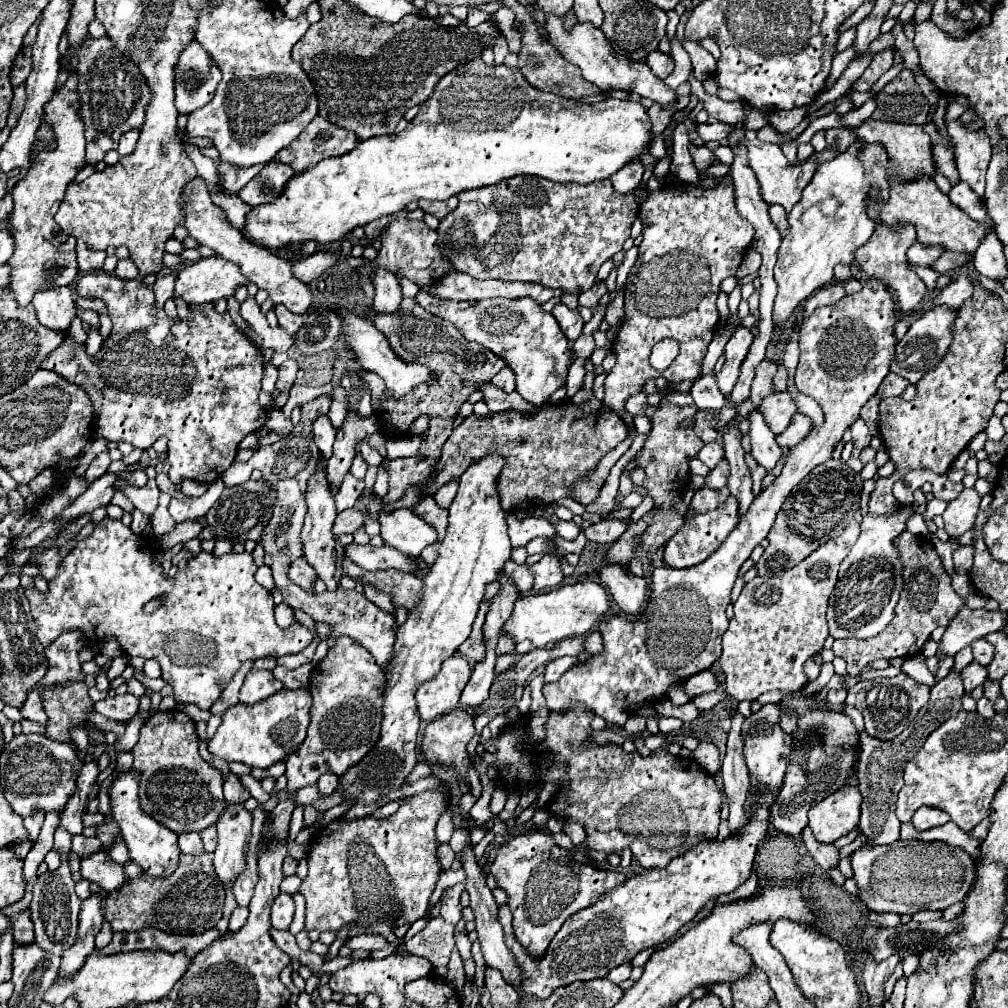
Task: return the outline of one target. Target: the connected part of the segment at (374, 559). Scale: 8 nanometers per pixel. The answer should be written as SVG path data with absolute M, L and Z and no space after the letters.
M352 542L350 546L346 546L346 558L354 560L360 568L368 572L396 568L400 572L416 574L420 570L416 558L408 554L400 554L400 550L392 550L392 546L374 548L374 546L358 546Z

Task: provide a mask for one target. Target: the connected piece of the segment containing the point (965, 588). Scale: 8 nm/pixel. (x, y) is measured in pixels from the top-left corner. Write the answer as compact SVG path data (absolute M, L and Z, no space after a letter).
M955 572L953 575L951 575L951 579L953 588L962 598L966 598L973 590L970 578L967 573L959 574Z

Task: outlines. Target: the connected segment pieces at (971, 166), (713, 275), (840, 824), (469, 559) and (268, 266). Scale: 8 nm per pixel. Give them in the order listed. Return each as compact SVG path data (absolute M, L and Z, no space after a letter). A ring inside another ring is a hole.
M944 118L944 124L954 146L960 180L968 182L968 186L982 196L986 186L984 174L992 156L988 134L984 134L984 130L968 130L960 120Z
M730 174L720 178L716 188L700 188L698 184L682 182L678 188L646 192L640 216L646 228L638 246L638 260L624 286L626 318L612 344L618 362L604 382L604 404L616 412L624 410L624 400L638 394L642 384L650 378L664 376L670 382L698 378L700 362L714 338L718 322L716 298L720 282L736 274L754 238L752 224L740 218L736 210ZM664 338L678 340L680 354L666 370L658 372L650 366L648 352Z
M842 786L810 810L810 828L822 844L832 844L858 826L862 796L856 786Z
M492 454L492 456L486 456L480 462L472 464L464 472L464 476L460 476L460 488L458 488L458 494L450 506L448 530L446 530L444 540L440 542L438 558L430 566L428 574L422 578L422 582L424 582L422 598L414 606L414 610L408 612L406 622L398 628L398 634L396 634L394 660L388 668L388 682L386 682L386 690L384 690L384 722L382 722L380 742L362 762L358 762L356 766L352 766L352 770L348 770L344 776L340 776L338 790L344 790L344 798L354 798L360 804L370 804L370 802L386 796L390 790L398 790L406 782L406 776L416 766L418 758L416 758L414 748L416 748L416 732L420 726L420 716L418 716L414 692L426 678L436 676L440 672L442 662L446 658L450 658L458 650L458 646L470 636L472 622L476 618L480 600L484 596L484 588L486 588L486 584L496 582L498 572L502 570L504 562L510 558L510 552L512 552L510 538L506 532L508 530L508 526L506 526L508 512L504 512L500 508L500 500L498 500L498 492L496 492L496 480L498 480L502 466L504 466L504 460L496 454Z
M196 178L186 186L184 200L186 200L186 206L184 206L186 208L186 230L190 232L192 238L196 238L202 246L212 248L218 256L222 256L230 262L236 262L240 266L242 274L250 282L254 282L258 288L262 288L270 294L274 304L284 304L294 314L306 314L314 306L314 296L312 296L310 288L292 274L290 262L276 258L274 254L270 254L268 250L264 250L260 246L252 246L252 242L248 242L244 238L244 234L240 234L240 230L230 226L224 212L212 202L202 178Z

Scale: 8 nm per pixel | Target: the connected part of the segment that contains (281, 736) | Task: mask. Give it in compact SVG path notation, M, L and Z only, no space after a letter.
M282 688L276 696L254 704L234 704L222 714L222 724L208 742L208 752L220 756L226 762L242 762L252 768L270 768L278 760L288 758L300 748L306 738L310 724L308 708L312 704L308 688L286 690Z

